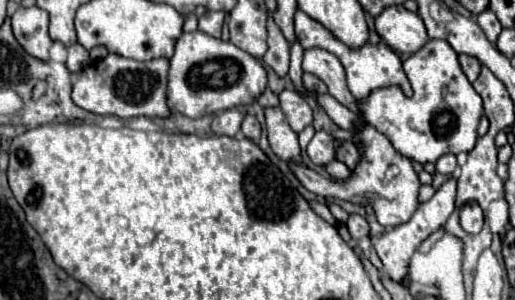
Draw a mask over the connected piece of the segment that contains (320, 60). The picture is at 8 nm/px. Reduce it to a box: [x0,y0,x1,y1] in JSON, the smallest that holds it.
[303,48,357,112]

